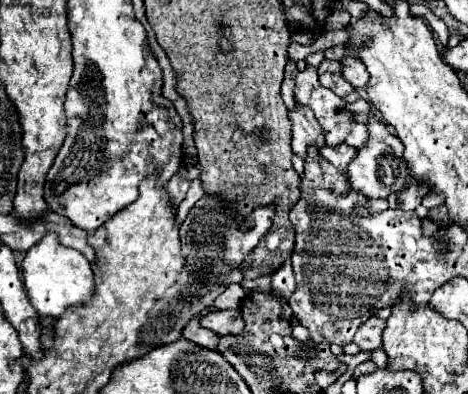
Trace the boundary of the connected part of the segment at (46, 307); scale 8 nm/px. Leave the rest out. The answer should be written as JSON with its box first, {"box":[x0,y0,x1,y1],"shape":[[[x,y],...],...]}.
{"box":[21,232,95,316],"shape":[[[47,232],[37,244],[33,244],[33,248],[25,254],[21,272],[31,306],[43,316],[61,316],[69,306],[87,304],[93,296],[95,282],[89,260],[81,252],[63,246],[55,232]]]}

